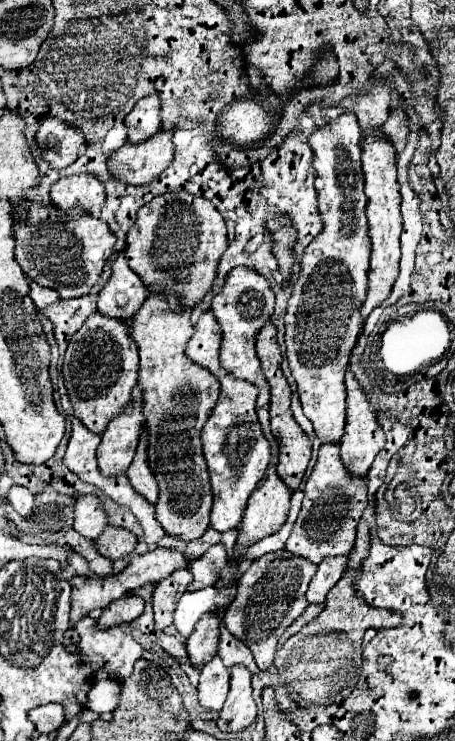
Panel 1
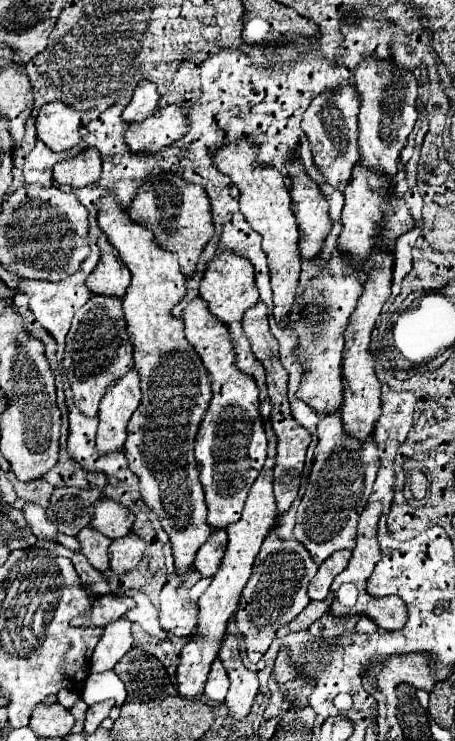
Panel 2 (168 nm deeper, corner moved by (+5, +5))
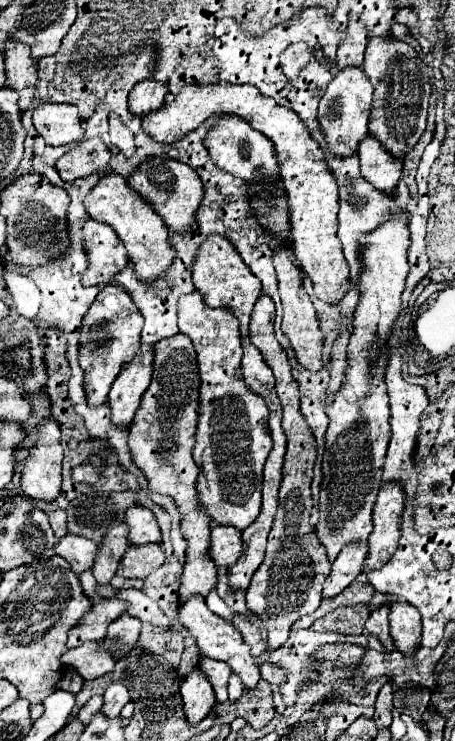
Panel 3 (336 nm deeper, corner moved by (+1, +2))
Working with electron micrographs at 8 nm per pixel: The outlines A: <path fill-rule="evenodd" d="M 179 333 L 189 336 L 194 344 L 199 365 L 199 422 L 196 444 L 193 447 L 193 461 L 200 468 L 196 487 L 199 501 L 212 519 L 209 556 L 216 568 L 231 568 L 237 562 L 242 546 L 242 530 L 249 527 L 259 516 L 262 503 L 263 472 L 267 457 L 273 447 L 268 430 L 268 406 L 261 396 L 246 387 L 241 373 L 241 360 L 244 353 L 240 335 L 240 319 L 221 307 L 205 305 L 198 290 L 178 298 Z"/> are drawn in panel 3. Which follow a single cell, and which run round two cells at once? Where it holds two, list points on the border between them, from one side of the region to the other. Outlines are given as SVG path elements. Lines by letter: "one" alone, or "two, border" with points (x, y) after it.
A: two, border (213, 524), (232, 525), (241, 531)

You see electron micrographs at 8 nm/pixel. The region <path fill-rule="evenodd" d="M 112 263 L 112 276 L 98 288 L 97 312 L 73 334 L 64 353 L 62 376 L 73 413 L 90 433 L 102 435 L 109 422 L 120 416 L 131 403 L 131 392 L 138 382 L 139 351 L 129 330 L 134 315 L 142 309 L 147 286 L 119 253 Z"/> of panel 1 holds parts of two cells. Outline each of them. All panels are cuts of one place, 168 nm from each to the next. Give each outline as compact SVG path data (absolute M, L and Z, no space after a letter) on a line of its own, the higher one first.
M119 253L115 260L112 276L98 288L97 312L130 324L146 301L147 286L127 265L123 253Z
M99 312L87 318L73 334L64 353L62 376L73 413L90 433L102 435L109 422L120 416L131 403L131 392L138 382L139 351L131 337L130 324Z

